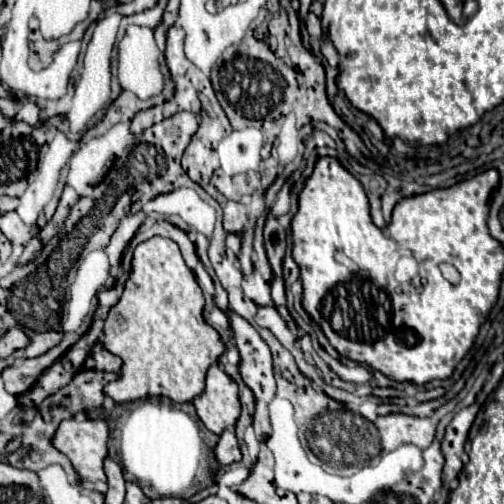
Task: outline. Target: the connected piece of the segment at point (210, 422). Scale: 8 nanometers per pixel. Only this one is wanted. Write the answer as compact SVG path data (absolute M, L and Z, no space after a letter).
M212 365L208 369L206 391L192 403L200 421L216 435L220 435L224 429L234 429L242 409L236 381L226 375L220 365Z

